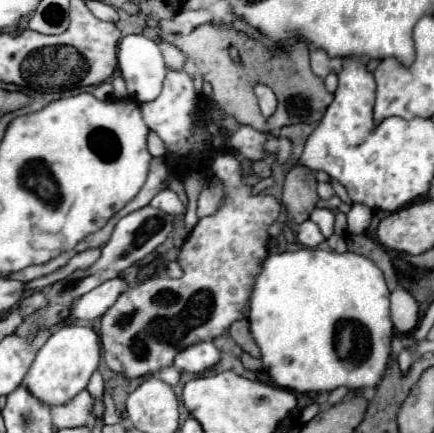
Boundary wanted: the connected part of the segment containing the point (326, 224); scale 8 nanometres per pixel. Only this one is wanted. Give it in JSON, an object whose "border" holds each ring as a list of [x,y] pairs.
{"border":[[[315,208],[315,210],[311,212],[311,220],[319,226],[319,230],[321,230],[321,234],[323,234],[325,238],[329,238],[329,236],[333,234],[335,216],[333,216],[331,210],[327,210],[327,208]]]}

